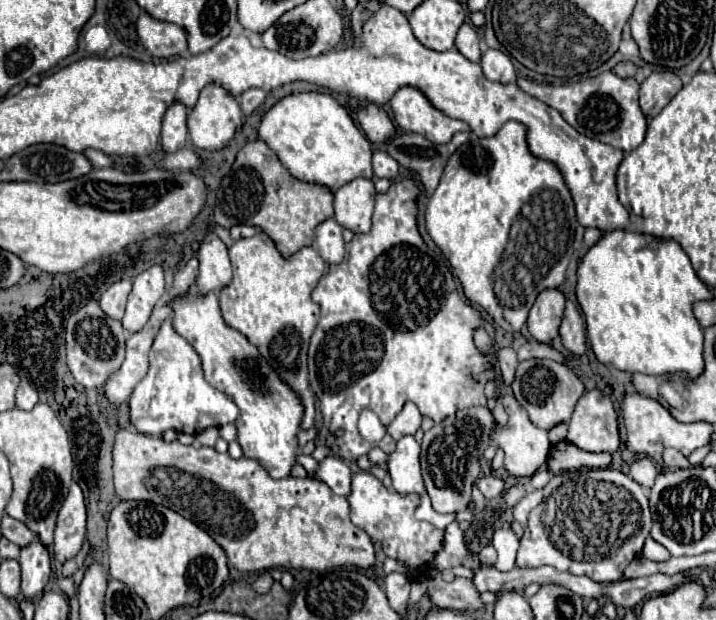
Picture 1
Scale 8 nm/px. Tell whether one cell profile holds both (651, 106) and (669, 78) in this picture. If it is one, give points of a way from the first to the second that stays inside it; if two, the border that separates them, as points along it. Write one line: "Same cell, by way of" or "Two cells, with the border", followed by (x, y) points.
Same cell, by way of (649, 90)

